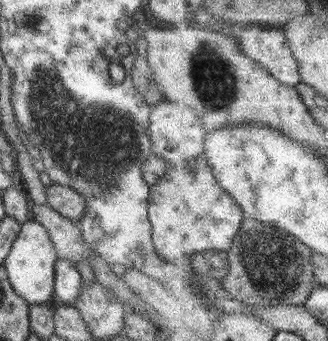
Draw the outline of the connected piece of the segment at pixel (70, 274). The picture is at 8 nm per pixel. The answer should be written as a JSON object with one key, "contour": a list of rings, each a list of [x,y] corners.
{"contour":[[[57,259],[54,264],[54,273],[54,303],[63,302],[64,305],[71,305],[82,286],[75,264],[67,259]]]}

